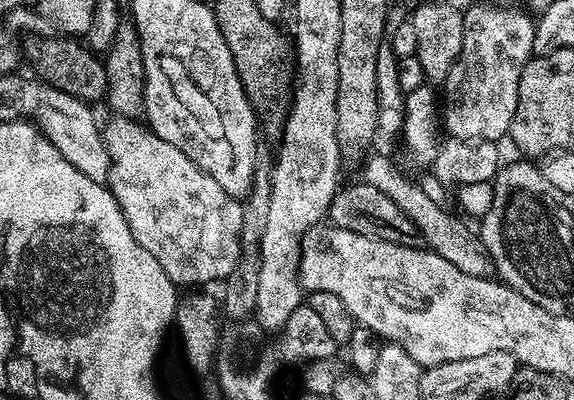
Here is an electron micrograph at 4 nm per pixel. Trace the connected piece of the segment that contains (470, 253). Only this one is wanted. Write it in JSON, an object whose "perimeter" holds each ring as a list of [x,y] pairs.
{"perimeter":[[[371,153],[365,157],[363,181],[388,198],[394,200],[396,206],[415,224],[419,237],[429,248],[429,251],[439,254],[440,258],[447,259],[456,269],[473,277],[487,277],[492,265],[481,244],[481,237],[474,233],[456,216],[448,213],[445,207],[433,204],[425,197],[417,181],[410,180],[386,155]]]}

